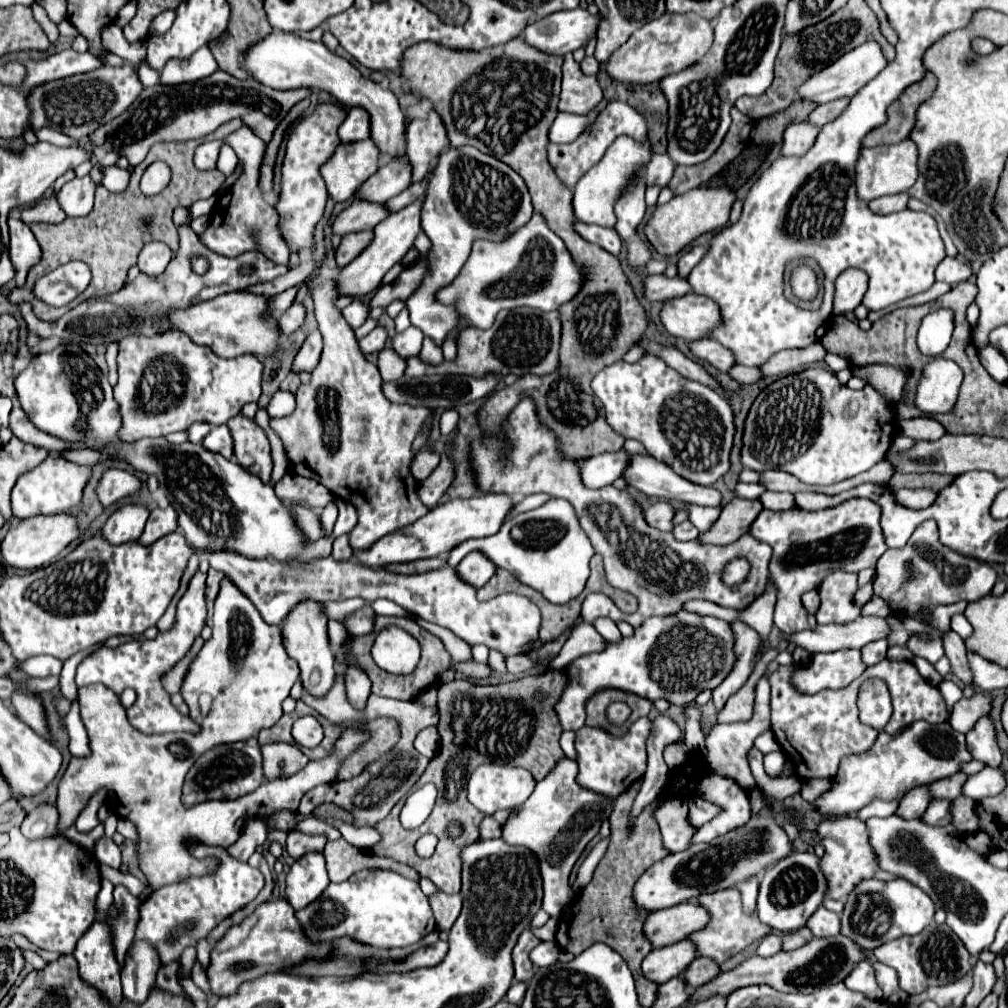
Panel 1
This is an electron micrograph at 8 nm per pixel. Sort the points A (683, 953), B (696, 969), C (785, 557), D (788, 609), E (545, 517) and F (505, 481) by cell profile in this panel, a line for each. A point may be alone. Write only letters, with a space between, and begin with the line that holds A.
A
B
C D
E
F

